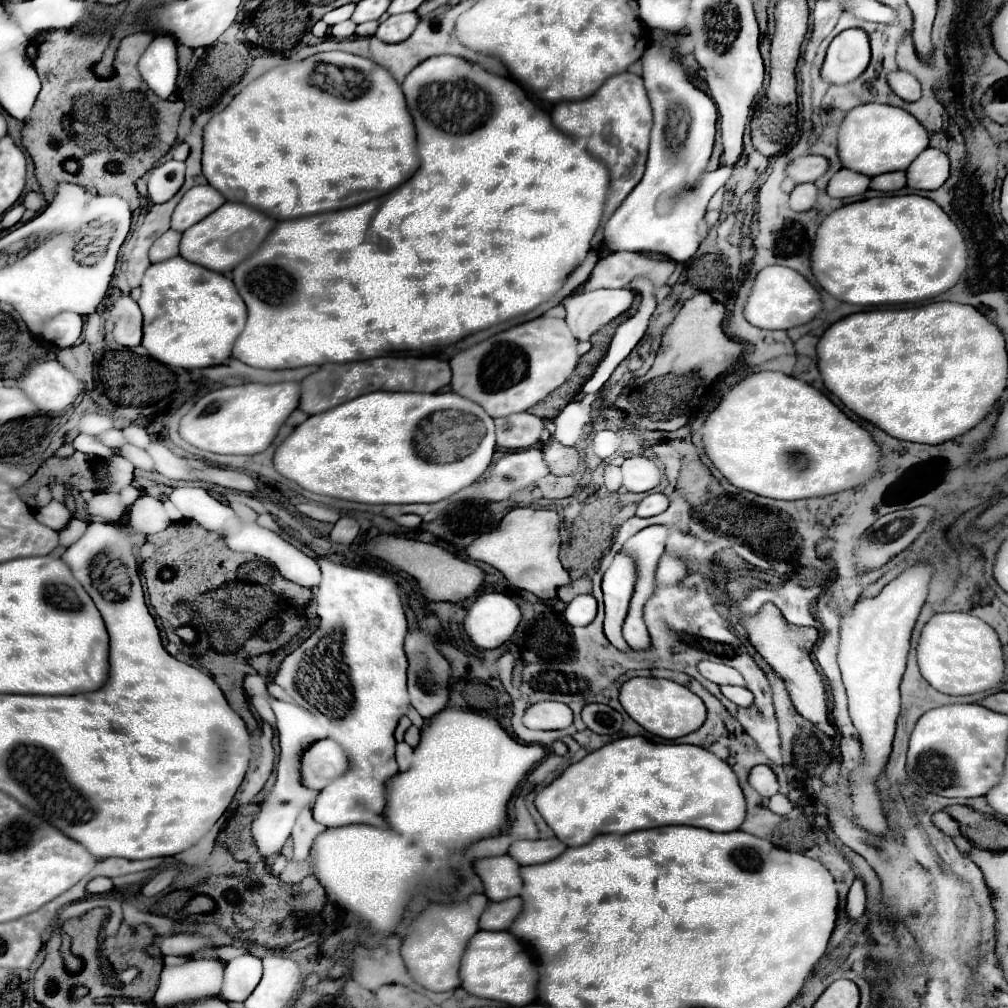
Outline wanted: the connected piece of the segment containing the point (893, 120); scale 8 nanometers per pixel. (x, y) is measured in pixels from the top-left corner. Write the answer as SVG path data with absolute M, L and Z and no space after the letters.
M865 103L853 107L845 115L837 135L837 153L843 167L863 173L867 177L889 171L905 171L907 165L911 165L911 161L927 147L927 129L911 113L883 103Z

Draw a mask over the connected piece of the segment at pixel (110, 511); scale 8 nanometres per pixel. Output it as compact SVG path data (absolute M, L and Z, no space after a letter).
M97 493L89 503L87 509L93 519L115 519L121 517L121 501L115 493Z

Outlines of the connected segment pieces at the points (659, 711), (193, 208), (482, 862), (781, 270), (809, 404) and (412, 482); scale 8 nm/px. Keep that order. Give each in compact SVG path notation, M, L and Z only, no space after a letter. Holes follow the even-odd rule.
M655 677L629 679L619 689L619 703L623 705L627 715L633 721L637 721L645 731L663 739L683 737L699 729L707 717L707 709L703 701L695 693L691 693L687 687L669 679L655 679Z
M211 185L191 187L173 211L171 229L183 233L191 225L195 225L195 221L207 217L207 213L213 213L215 209L219 209L219 205L223 205L223 201L225 201L225 197Z
M507 855L477 859L475 873L481 877L485 895L491 895L491 901L503 901L521 893L523 881L519 877L519 863Z
M769 265L755 277L751 295L745 305L745 319L759 329L791 329L809 323L819 311L821 297L803 275L783 265Z
M779 371L753 373L735 383L705 419L701 435L707 457L731 485L771 499L833 495L869 481L879 469L879 447L861 425L851 421L815 387ZM791 453L803 453L809 461L807 469L795 469L791 463Z
M373 391L353 401L341 403L329 411L309 417L277 447L273 455L275 469L295 481L299 487L357 503L437 503L463 487L475 483L491 461L495 451L493 419L481 405L449 393L389 393ZM459 409L483 419L487 435L481 445L465 459L455 463L429 463L415 455L413 435L421 419L433 411Z

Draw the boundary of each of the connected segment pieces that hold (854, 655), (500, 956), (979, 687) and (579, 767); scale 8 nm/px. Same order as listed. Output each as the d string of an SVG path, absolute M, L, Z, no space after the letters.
M915 563L905 569L893 583L885 585L877 597L859 597L841 617L839 625L839 653L843 685L849 699L849 715L859 733L861 763L849 773L849 797L855 823L875 837L885 837L887 817L879 797L877 779L881 777L891 755L895 735L895 721L899 717L899 683L905 673L909 639L913 625L925 605L931 581L931 565Z
M477 931L465 947L459 965L461 987L475 997L507 1005L529 1005L535 1001L535 965L525 947L507 931Z
M935 613L921 631L917 663L923 679L947 695L973 695L997 687L1005 669L997 633L969 613Z
M621 737L569 765L537 797L535 807L557 839L567 847L589 843L599 833L631 833L663 825L691 825L709 831L737 831L745 819L745 801L731 767L697 745L653 743L645 737Z

